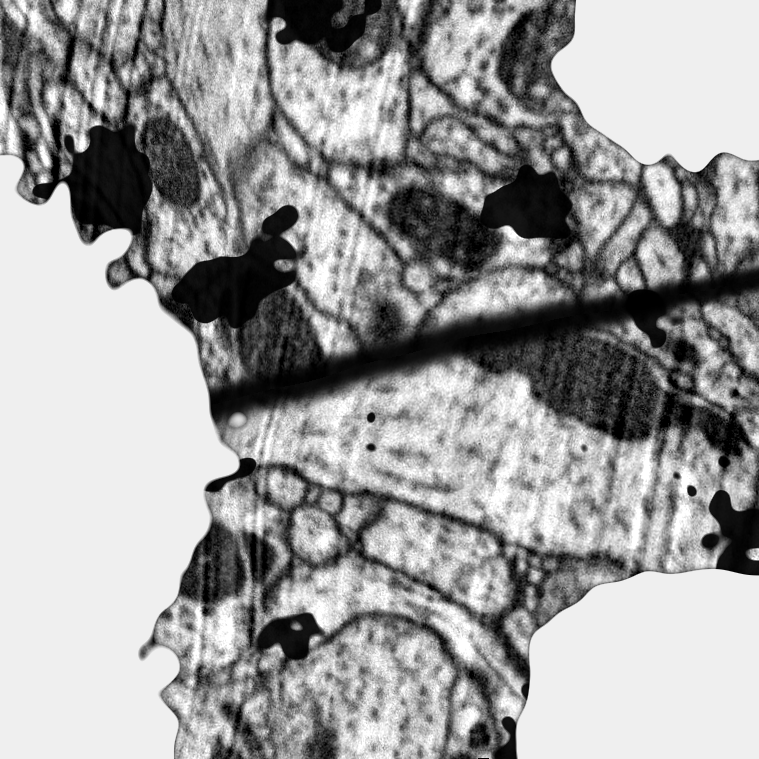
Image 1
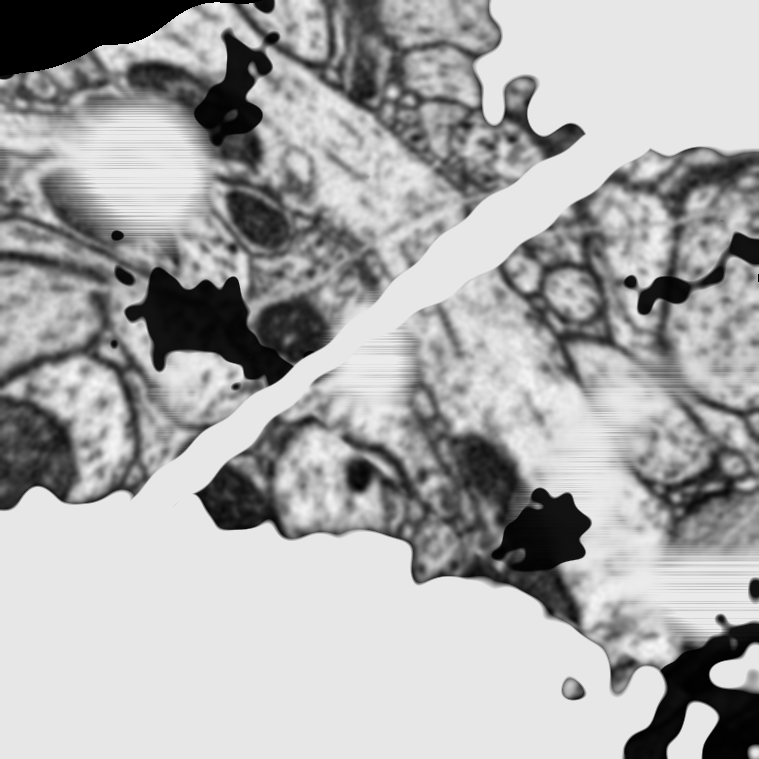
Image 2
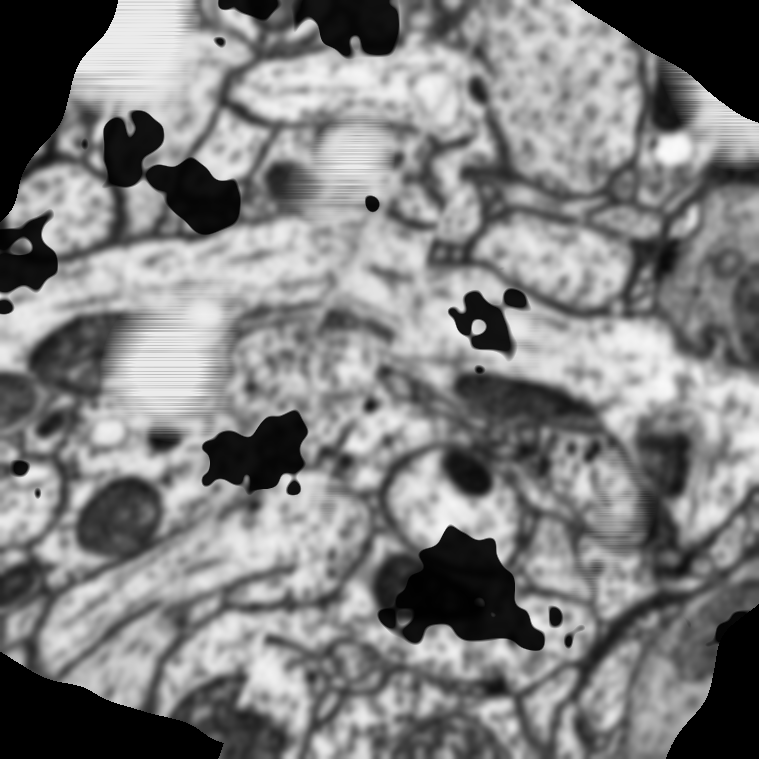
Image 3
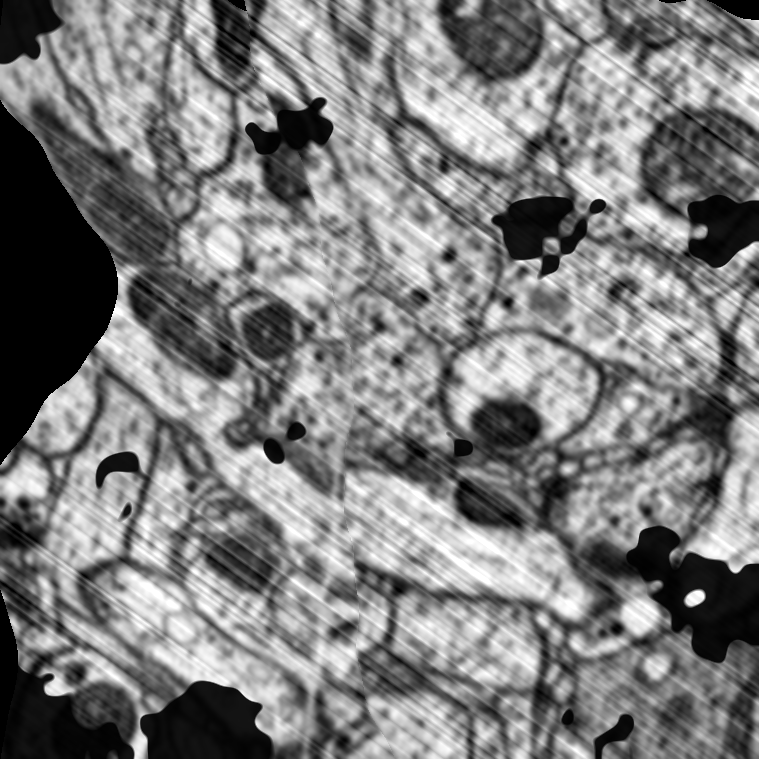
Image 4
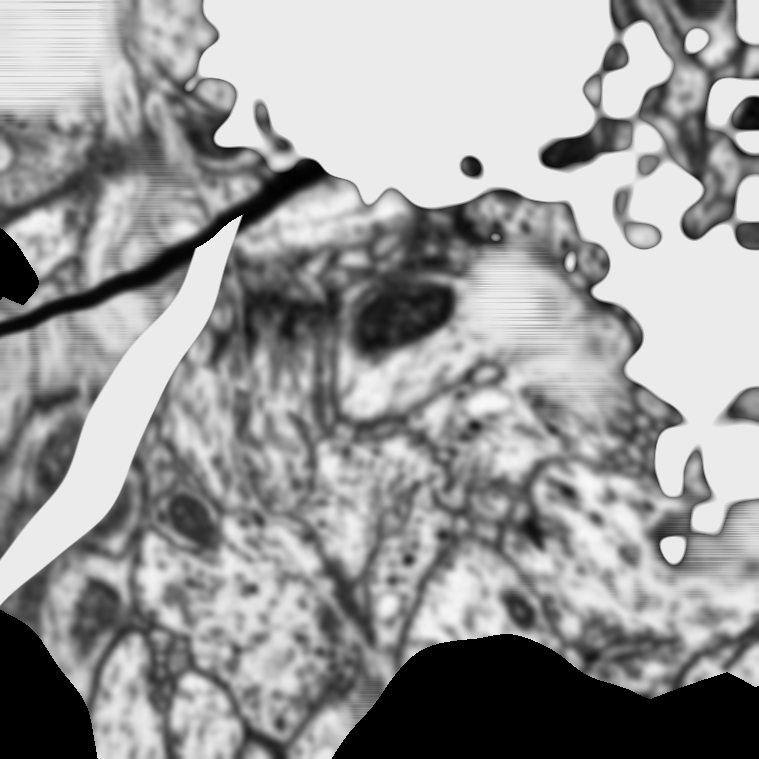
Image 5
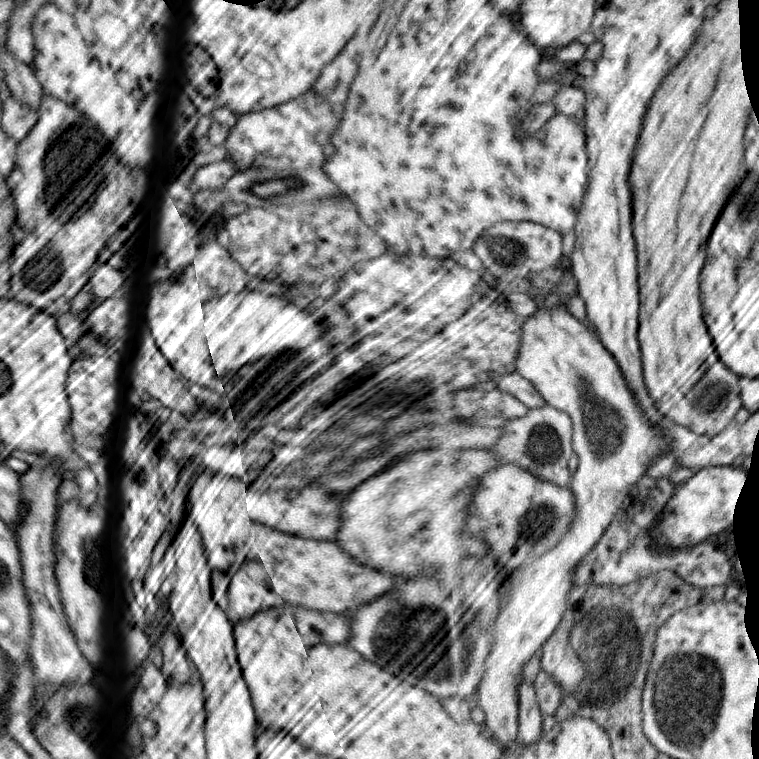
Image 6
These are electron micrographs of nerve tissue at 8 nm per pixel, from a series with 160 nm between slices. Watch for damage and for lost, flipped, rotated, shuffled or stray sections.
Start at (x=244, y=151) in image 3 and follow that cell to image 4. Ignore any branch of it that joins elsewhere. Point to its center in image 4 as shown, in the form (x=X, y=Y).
(x=167, y=499)

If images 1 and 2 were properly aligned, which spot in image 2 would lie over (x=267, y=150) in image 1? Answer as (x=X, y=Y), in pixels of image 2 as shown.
(x=141, y=341)

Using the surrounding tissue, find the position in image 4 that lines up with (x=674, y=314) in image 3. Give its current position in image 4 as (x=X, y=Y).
(x=607, y=675)

